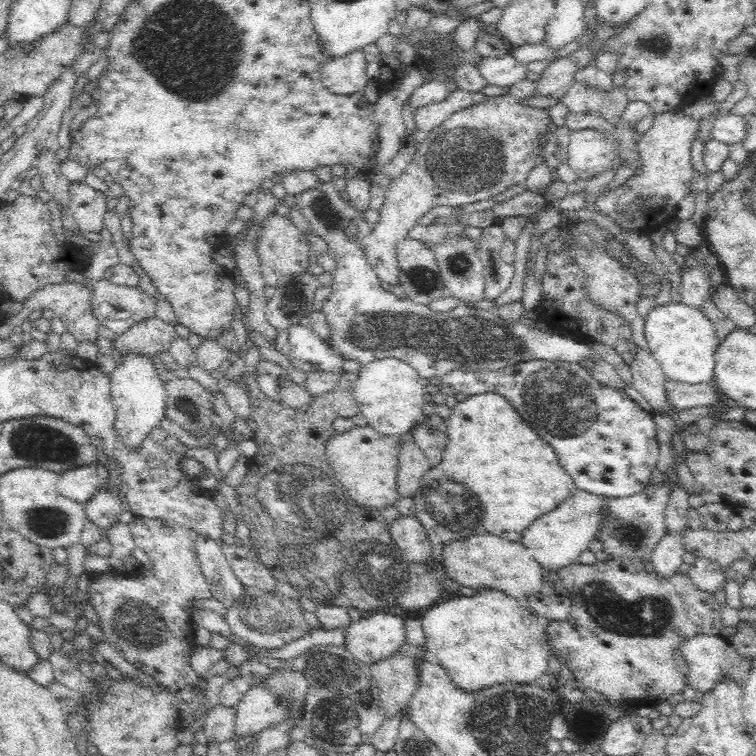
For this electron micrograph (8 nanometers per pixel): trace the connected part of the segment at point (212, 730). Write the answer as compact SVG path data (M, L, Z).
M218 703L208 712L204 720L204 732L210 741L224 742L233 739L236 734L236 707Z

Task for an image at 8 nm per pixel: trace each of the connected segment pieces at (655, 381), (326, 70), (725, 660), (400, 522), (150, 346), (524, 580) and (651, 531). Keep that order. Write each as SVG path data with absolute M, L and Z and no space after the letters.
M636 346L630 364L633 382L631 385L652 405L653 411L662 413L667 408L665 375L651 353Z
M362 49L342 57L330 57L321 70L321 81L334 94L354 94L368 84L366 65Z
M696 635L684 640L679 646L679 651L684 657L687 666L688 684L700 692L708 692L716 686L716 682L723 677L730 677L738 683L743 683L749 676L750 659L740 657L734 647L730 646L728 640L722 636Z
M413 516L398 518L388 525L389 536L402 550L408 564L424 564L431 556L431 544L417 518Z
M156 316L144 318L117 335L111 345L122 356L130 353L152 356L156 352L169 350L170 342L177 334L174 327L174 323L162 321Z
M493 534L474 535L460 539L459 541L452 541L442 546L442 556L440 563L444 567L446 578L455 580L460 586L467 586L474 588L474 590L482 587L489 589L498 589L512 598L524 600L532 593L538 593L542 588L542 571L543 568L540 563L529 558L525 550L518 542L512 542Z
M666 477L660 486L648 485L644 492L620 498L604 500L603 520L596 540L602 545L601 550L610 559L620 561L650 561L654 548L667 533L665 528L665 510L669 503L670 479Z

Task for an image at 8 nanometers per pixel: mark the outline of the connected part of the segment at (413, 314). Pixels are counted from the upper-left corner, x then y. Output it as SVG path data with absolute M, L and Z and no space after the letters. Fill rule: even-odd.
M331 181L320 182L318 188L298 194L296 204L309 222L311 228L326 244L336 257L336 268L333 274L332 289L324 301L322 312L326 317L326 324L330 333L328 341L330 346L343 358L343 360L356 360L360 366L366 366L373 360L382 358L396 358L408 363L416 373L425 379L442 378L454 370L478 372L478 370L498 371L516 363L545 360L562 361L570 363L583 363L596 360L589 345L569 338L565 333L541 332L534 326L519 321L506 322L500 318L497 310L478 309L475 306L458 304L449 311L433 311L427 305L416 304L407 297L396 297L392 291L386 291L380 285L380 278L376 271L367 263L364 253L355 241L350 241L344 235L344 228L350 224L352 218L361 216L358 210L346 203Z

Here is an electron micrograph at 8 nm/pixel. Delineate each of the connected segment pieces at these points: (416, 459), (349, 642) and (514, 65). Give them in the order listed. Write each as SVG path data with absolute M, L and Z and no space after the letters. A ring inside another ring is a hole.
M400 442L399 463L396 472L396 490L399 498L411 498L422 477L432 467L428 458L414 442Z
M382 610L362 615L346 628L344 646L368 666L389 659L407 643L404 622L402 617Z
M510 54L500 58L477 58L478 72L492 86L512 86L524 79L526 65L518 63Z

